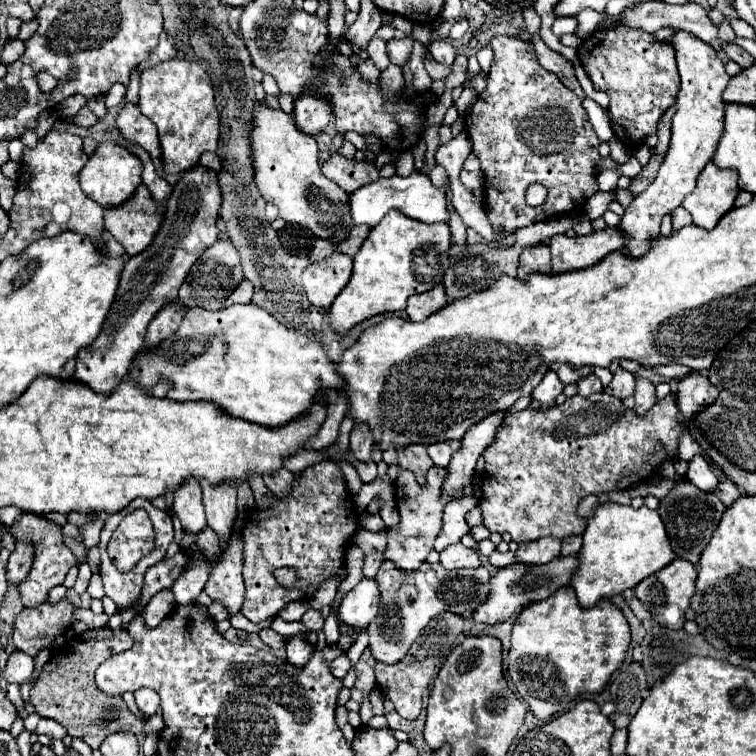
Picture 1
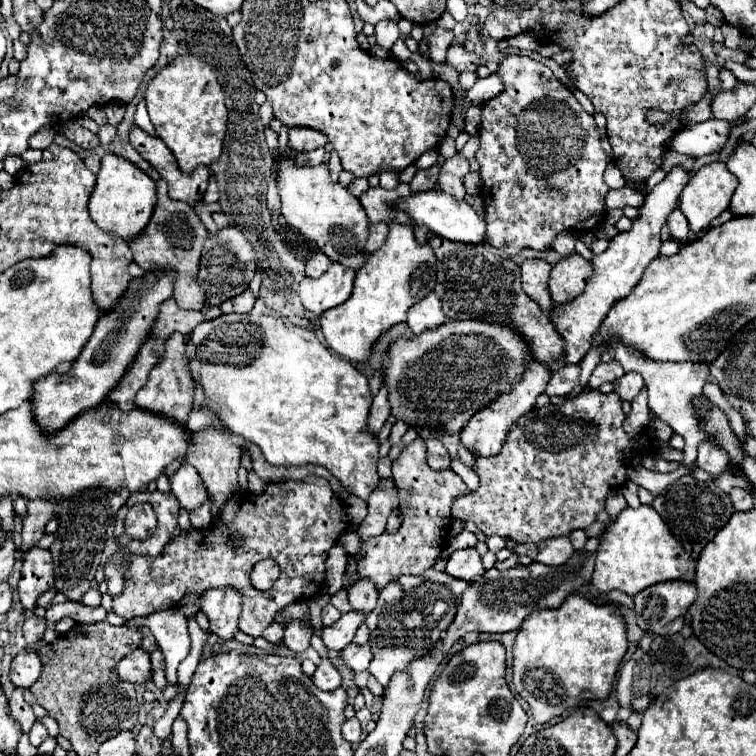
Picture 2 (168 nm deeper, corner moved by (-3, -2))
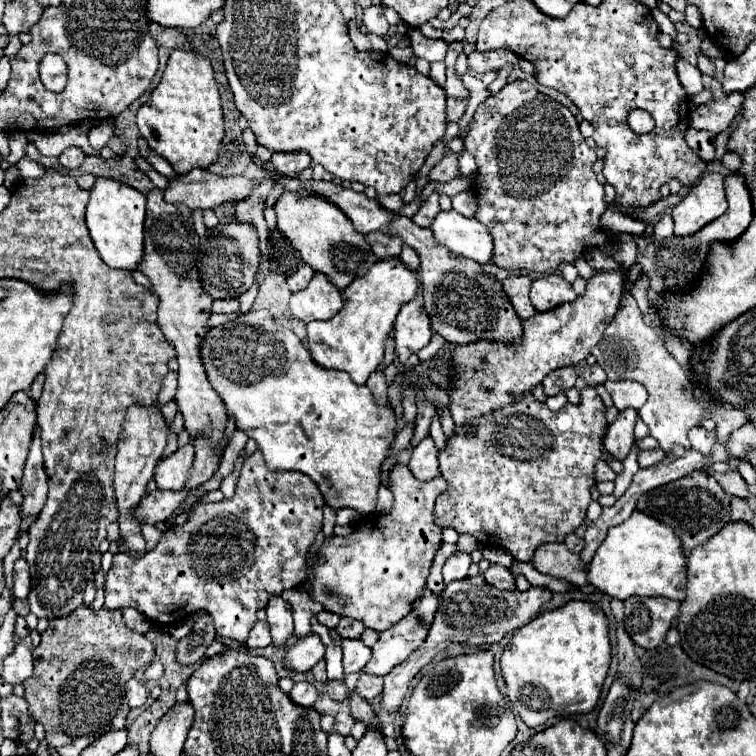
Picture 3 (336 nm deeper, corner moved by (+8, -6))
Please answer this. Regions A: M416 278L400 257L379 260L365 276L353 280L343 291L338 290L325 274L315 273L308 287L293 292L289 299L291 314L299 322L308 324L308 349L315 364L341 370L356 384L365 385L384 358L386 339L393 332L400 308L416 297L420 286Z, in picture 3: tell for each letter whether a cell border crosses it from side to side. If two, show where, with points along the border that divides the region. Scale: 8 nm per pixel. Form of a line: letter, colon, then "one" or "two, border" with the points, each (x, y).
A: two, border (341, 291), (342, 307), (331, 318), (327, 320), (312, 320), (307, 323)

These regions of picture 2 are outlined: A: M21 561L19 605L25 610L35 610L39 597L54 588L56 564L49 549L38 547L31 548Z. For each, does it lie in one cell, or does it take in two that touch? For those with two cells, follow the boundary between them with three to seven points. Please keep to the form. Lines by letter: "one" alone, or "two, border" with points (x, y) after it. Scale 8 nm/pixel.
A: one

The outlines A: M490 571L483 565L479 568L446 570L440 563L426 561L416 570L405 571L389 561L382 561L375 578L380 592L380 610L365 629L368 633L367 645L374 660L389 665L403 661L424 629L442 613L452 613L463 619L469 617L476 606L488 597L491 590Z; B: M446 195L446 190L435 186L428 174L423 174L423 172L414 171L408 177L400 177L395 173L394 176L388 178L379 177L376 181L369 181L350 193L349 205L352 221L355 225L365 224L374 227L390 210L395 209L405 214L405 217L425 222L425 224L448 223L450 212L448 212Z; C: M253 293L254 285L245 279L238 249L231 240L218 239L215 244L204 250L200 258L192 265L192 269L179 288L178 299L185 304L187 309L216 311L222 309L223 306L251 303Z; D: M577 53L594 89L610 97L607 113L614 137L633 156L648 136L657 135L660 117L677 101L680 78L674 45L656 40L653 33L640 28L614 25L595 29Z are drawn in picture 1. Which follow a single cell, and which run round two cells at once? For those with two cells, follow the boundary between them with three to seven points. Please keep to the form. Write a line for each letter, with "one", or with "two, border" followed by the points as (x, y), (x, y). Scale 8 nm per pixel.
A: one
B: one
C: two, border (244, 278), (227, 296), (223, 302), (224, 305)
D: one

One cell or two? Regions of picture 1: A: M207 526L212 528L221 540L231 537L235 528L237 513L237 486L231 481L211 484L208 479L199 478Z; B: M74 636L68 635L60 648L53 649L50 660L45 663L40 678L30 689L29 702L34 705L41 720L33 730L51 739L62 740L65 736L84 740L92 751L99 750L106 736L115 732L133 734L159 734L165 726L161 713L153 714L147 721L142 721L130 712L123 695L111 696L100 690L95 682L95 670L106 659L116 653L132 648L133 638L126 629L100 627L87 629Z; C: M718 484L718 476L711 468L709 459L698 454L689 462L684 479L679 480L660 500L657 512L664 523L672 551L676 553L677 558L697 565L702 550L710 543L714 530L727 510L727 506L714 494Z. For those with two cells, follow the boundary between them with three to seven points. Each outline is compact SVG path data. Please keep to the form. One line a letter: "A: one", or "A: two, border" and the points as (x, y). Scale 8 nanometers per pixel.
A: one
B: two, border (41, 718), (48, 717), (54, 719), (67, 733)
C: two, border (684, 478), (704, 491), (713, 492)

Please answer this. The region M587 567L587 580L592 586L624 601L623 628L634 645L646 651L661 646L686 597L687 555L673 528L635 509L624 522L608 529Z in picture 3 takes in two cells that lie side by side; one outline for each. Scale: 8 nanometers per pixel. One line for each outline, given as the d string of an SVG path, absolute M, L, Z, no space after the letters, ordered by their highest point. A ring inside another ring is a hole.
M638 509L621 524L608 529L587 567L588 582L612 599L662 596L681 603L686 597L687 555L682 551L681 538L672 527Z
M630 596L624 601L623 628L634 645L653 650L665 642L672 619L679 617L680 601L662 596Z

